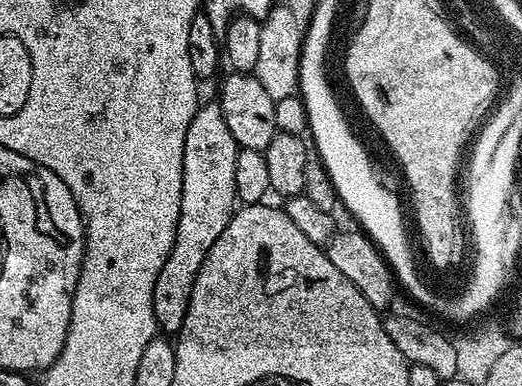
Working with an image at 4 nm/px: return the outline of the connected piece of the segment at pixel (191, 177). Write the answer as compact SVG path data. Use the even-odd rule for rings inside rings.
M216 101L198 105L195 116L187 128L183 148L183 196L179 208L179 224L175 228L175 244L159 276L153 293L153 315L158 331L165 336L176 336L187 316L187 304L191 304L191 292L195 288L195 276L211 252L211 244L223 236L223 228L232 220L238 205L235 192L235 156L238 152L235 136L223 120L223 112Z

